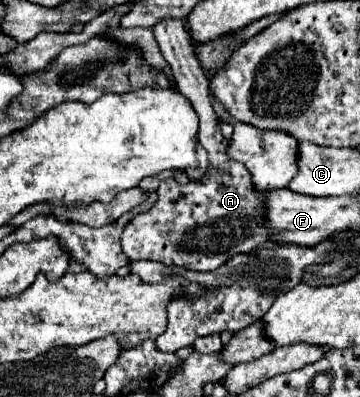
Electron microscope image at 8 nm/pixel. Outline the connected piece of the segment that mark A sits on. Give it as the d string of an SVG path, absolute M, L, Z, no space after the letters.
M232 161L226 169L210 165L208 173L188 185L180 185L172 177L160 183L156 205L136 215L122 231L122 249L128 259L158 261L190 271L214 271L230 257L270 241L270 233L264 225L264 197L262 191L252 187L248 169Z

